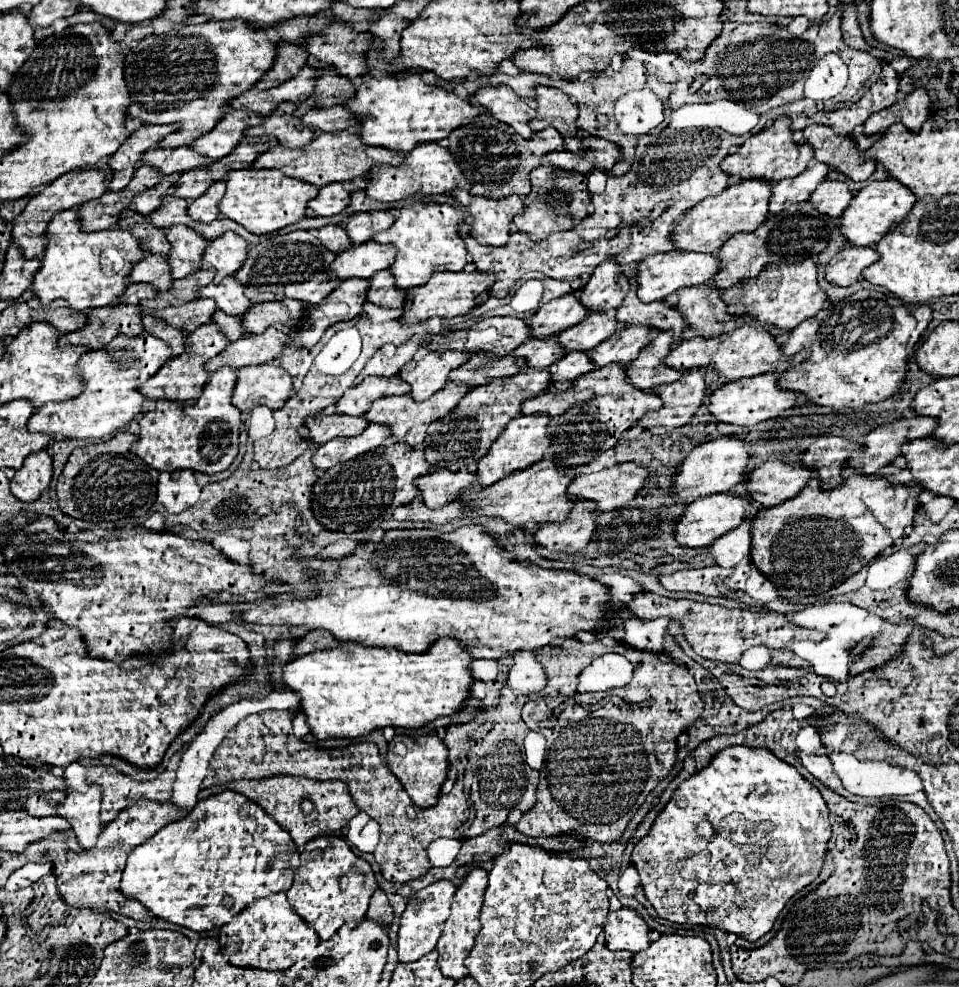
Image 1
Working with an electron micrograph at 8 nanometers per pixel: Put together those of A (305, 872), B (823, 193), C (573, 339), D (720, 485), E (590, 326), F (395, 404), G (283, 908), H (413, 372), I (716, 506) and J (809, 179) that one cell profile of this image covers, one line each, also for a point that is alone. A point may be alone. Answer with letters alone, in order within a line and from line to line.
A
B
C E
D
F
G
H
I
J

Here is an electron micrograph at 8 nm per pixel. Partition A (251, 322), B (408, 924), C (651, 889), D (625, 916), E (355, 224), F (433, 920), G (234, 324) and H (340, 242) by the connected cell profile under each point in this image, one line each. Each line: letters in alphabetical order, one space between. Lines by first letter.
A
B F
C
D
E
G
H

